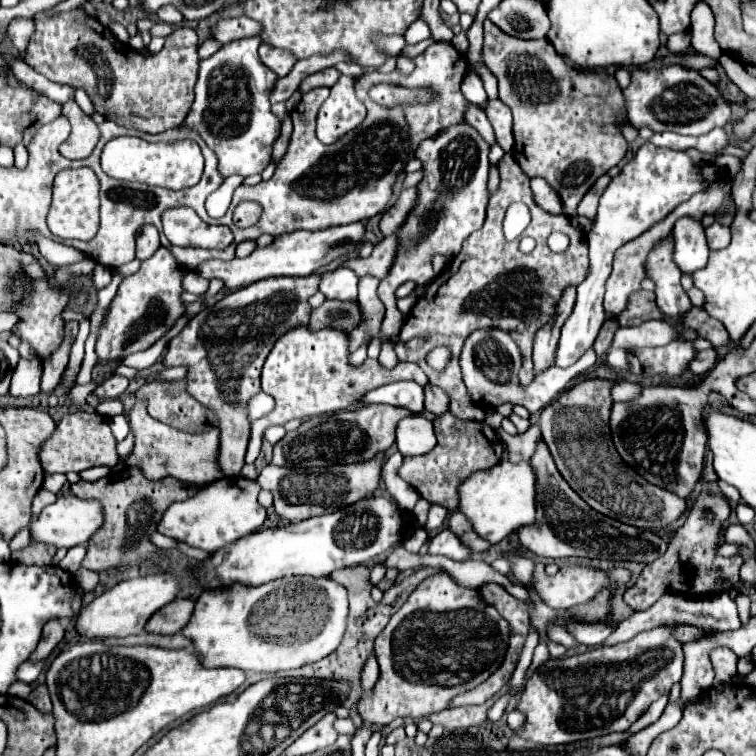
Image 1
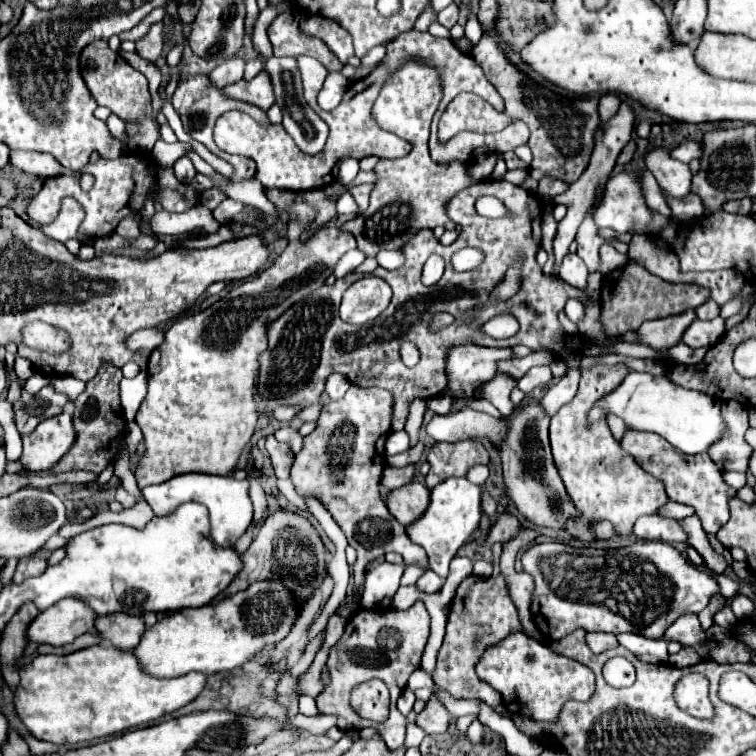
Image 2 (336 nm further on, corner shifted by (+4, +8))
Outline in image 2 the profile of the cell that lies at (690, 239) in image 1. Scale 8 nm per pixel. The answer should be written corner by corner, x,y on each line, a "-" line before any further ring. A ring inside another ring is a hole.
655,148
647,154
645,164
649,172
657,178
661,190
673,198
685,198
691,192
691,170
687,164
671,160
667,150

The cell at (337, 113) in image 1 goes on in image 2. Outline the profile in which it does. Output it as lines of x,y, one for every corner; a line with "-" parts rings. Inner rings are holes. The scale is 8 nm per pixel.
331,72
327,76
321,92
319,92
319,98
317,98
319,106
323,110
337,108
339,102
341,102
341,98
343,98
343,92
347,90
347,86
349,86
349,80
347,78
343,78
339,72

